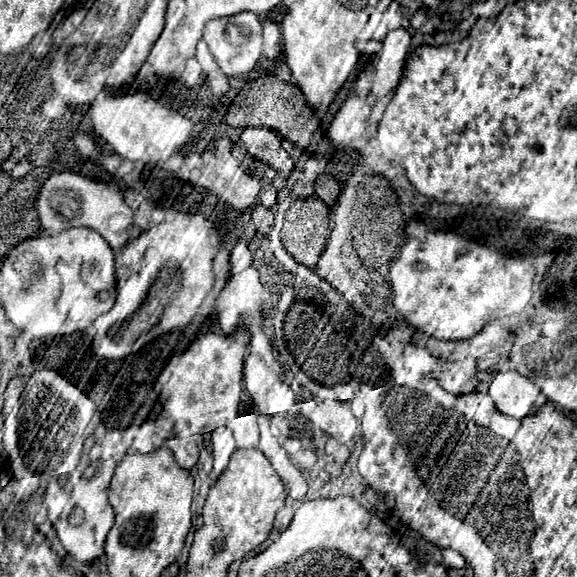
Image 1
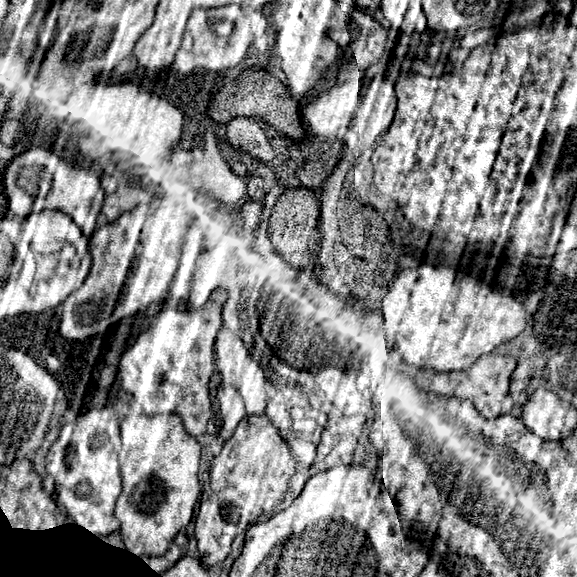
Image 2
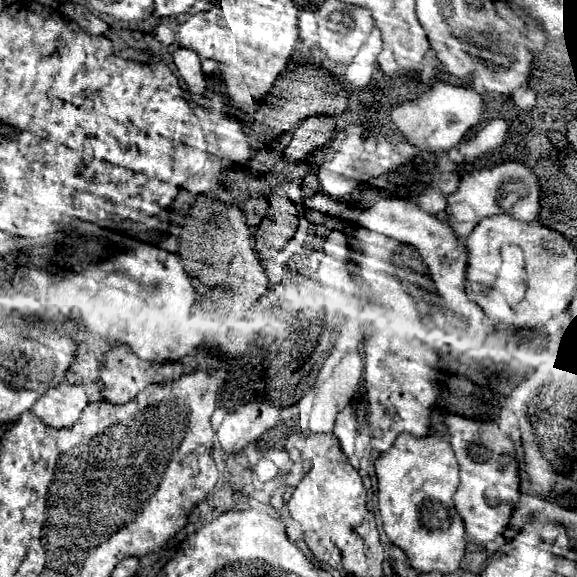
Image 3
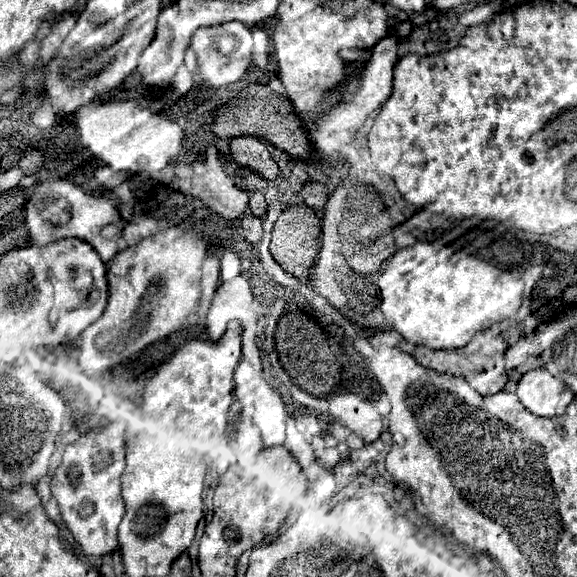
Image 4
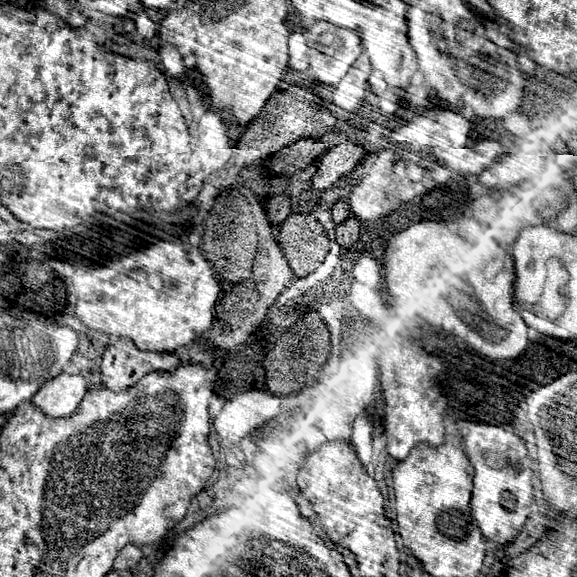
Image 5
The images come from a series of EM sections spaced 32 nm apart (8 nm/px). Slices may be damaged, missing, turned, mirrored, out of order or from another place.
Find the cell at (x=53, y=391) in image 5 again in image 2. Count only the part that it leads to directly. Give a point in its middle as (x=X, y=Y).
(x=546, y=416)

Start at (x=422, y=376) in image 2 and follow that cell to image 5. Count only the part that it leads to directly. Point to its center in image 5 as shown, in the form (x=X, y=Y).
(x=122, y=366)

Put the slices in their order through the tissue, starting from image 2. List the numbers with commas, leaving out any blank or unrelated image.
2, 4, 1, 3, 5

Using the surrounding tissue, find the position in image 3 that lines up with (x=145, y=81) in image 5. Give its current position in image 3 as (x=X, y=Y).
(x=162, y=88)

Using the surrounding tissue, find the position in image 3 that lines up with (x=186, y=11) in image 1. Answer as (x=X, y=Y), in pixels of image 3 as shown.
(x=391, y=0)

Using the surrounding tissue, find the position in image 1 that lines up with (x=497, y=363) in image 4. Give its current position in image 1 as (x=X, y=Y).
(x=471, y=365)

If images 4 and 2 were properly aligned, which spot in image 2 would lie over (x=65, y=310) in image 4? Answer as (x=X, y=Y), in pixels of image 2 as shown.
(x=45, y=281)

